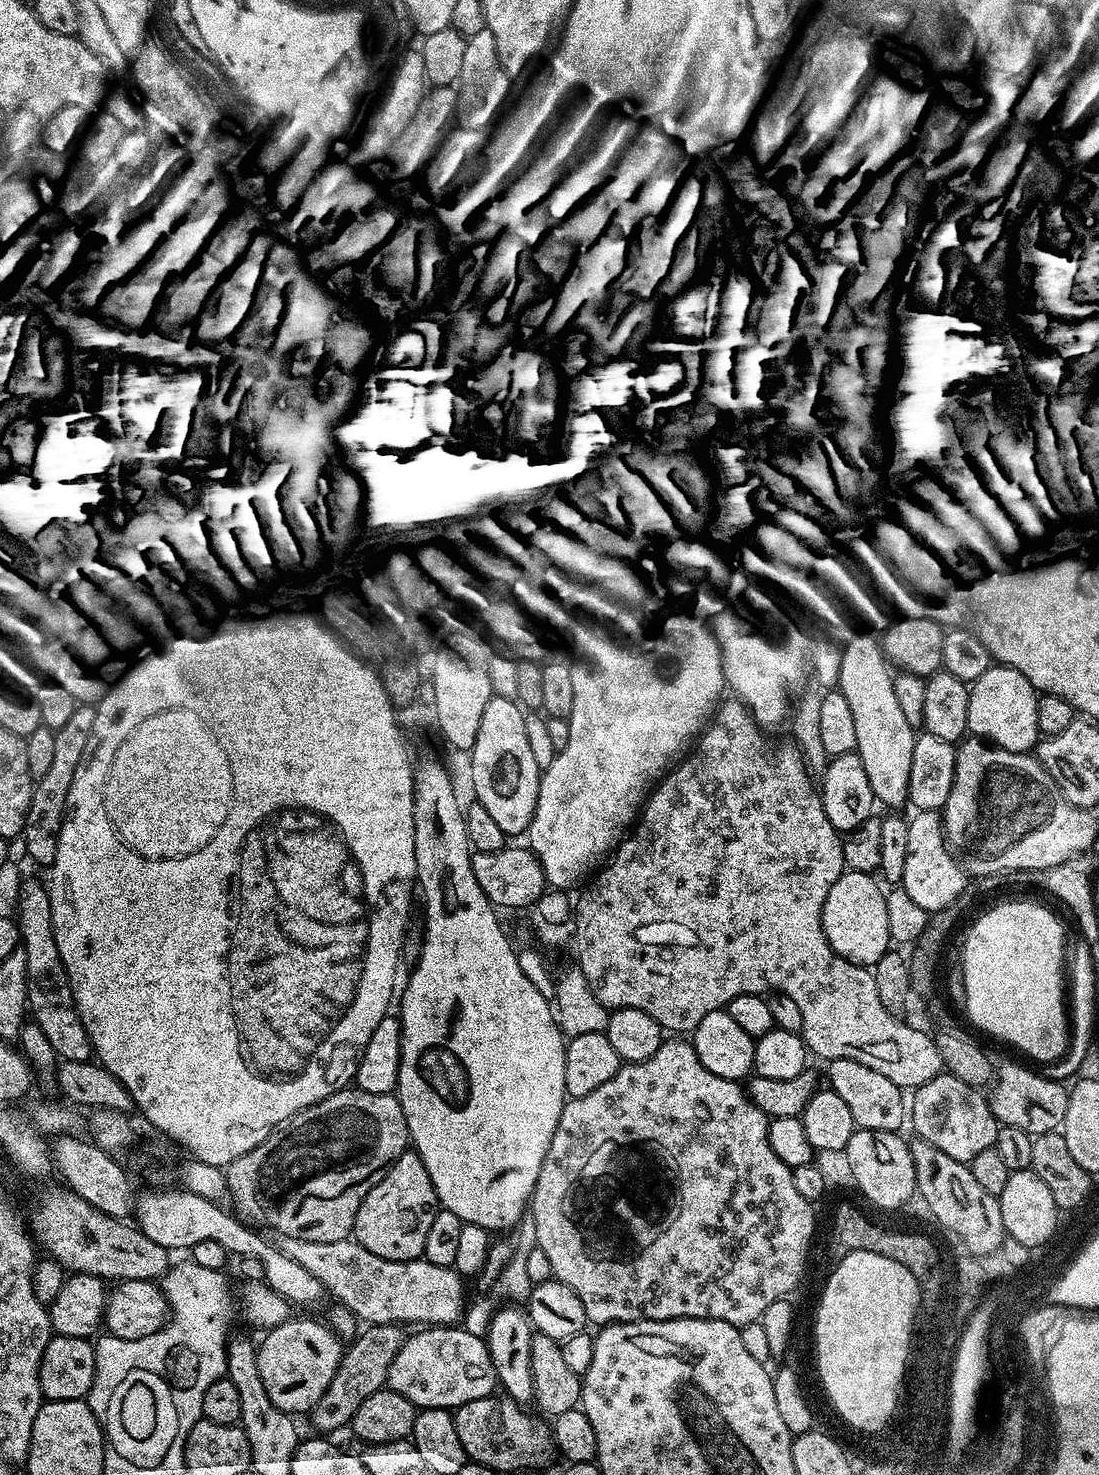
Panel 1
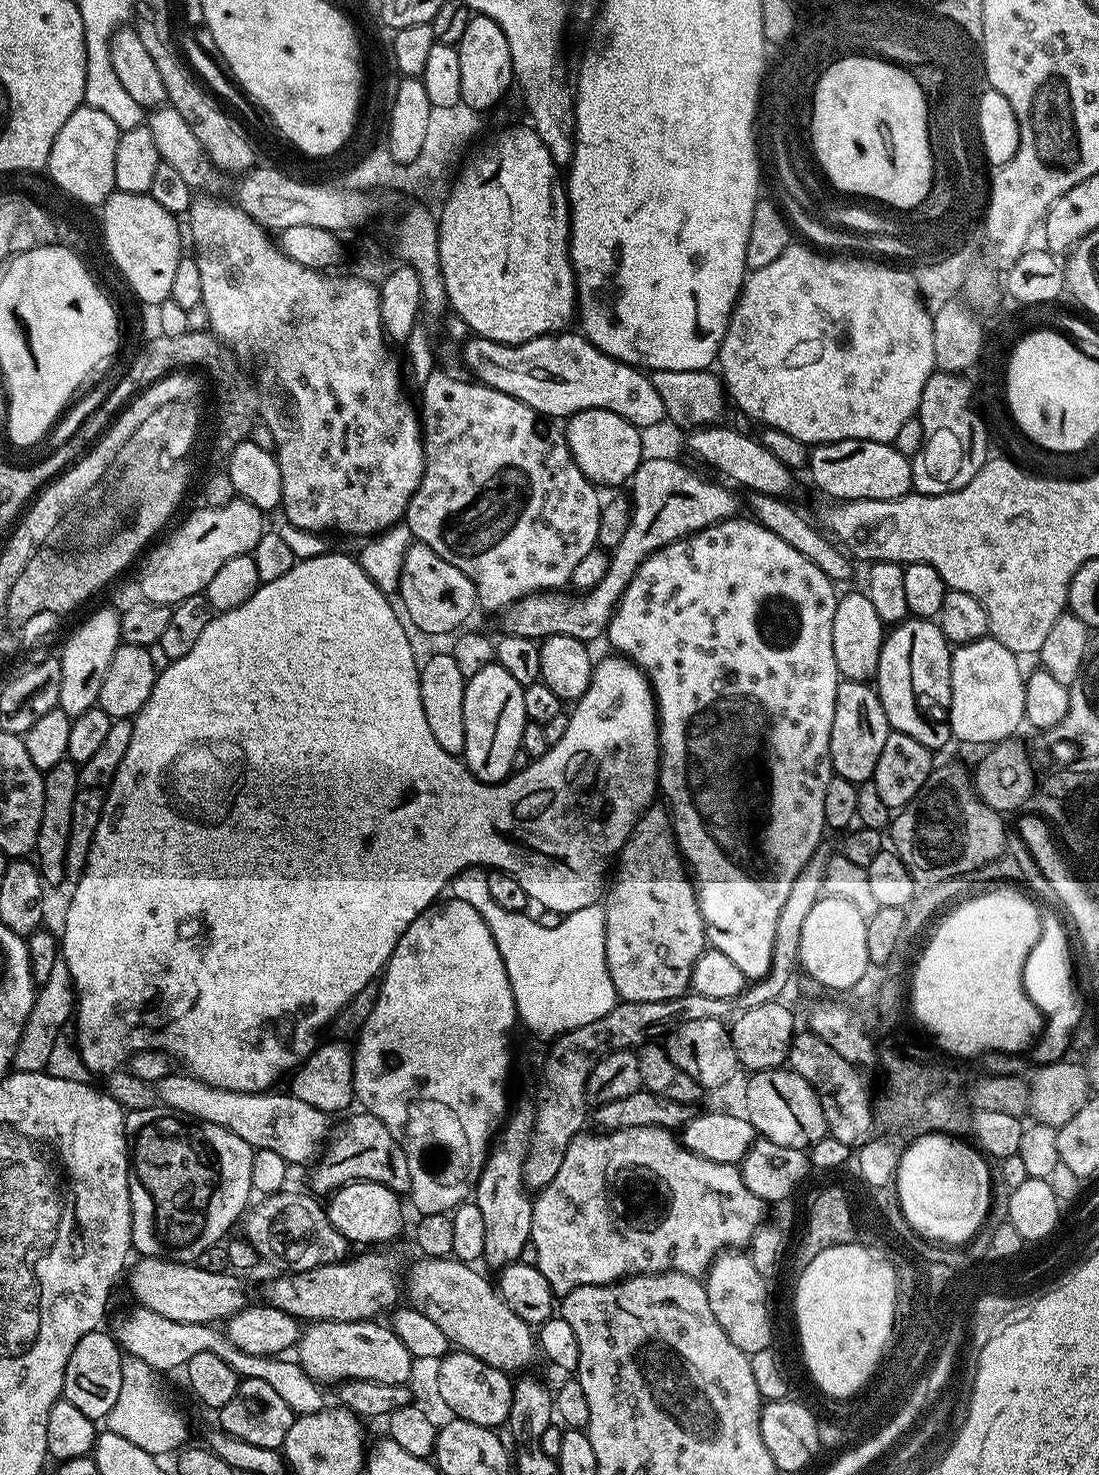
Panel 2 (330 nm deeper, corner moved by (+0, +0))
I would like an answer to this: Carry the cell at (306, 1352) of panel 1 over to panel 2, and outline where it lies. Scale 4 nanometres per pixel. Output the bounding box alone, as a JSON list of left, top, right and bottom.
[294,1320,413,1386]

